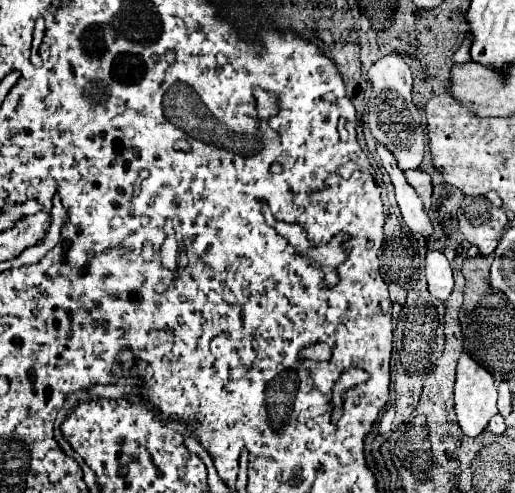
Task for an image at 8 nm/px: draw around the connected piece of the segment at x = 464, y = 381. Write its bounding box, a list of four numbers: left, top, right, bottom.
[455,353,497,437]

